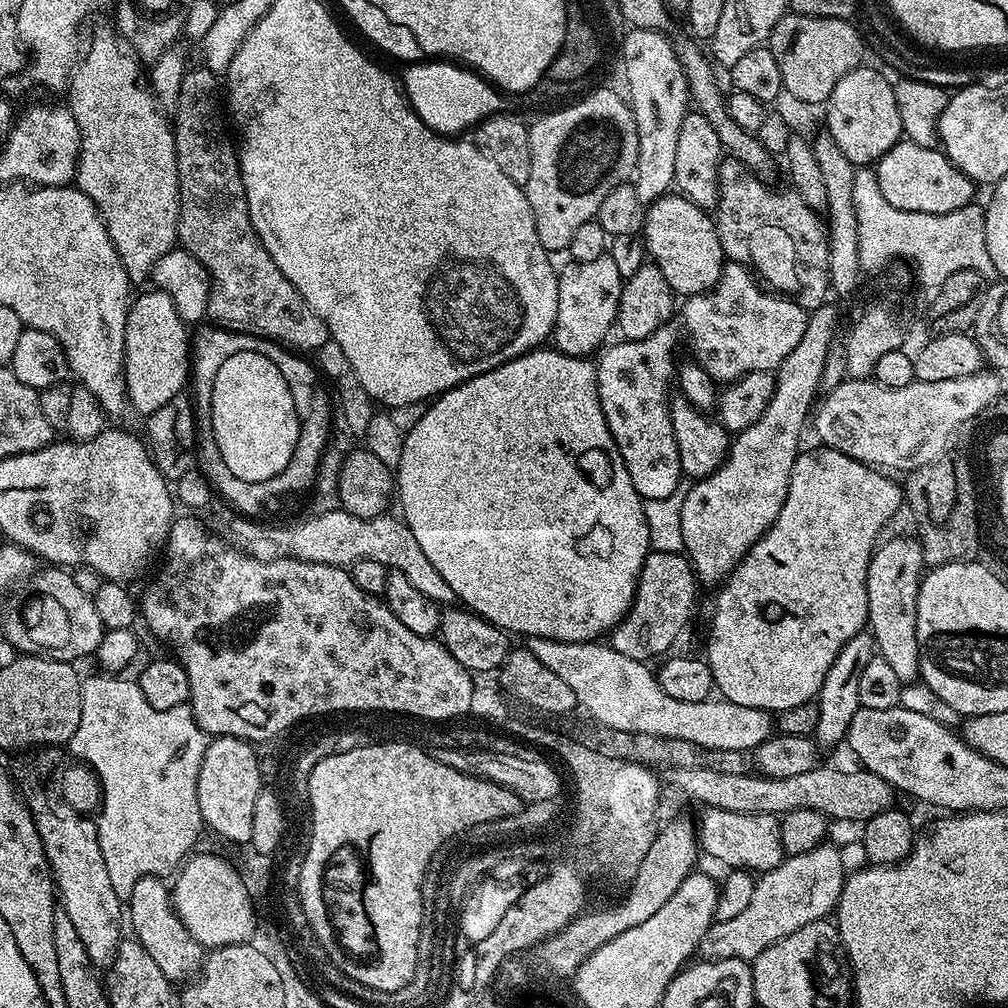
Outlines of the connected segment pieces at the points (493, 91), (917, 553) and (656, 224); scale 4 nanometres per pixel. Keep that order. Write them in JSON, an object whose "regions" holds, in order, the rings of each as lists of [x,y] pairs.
{"regions":[[[[456,62],[434,63],[409,63],[405,67],[408,69],[404,72],[404,80],[402,76],[402,87],[409,104],[431,132],[452,138],[475,129],[488,116],[501,111],[501,93],[485,77]]],[[[915,535],[912,536],[892,536],[888,541],[881,543],[879,547],[872,553],[872,561],[868,563],[868,573],[866,574],[866,602],[868,603],[868,623],[866,625],[867,631],[871,632],[872,640],[878,649],[878,655],[886,658],[886,663],[894,669],[894,674],[898,674],[901,685],[910,685],[920,675],[920,651],[918,650],[918,590],[920,589],[920,582],[922,573],[925,571],[926,565],[924,563],[924,547],[920,545],[919,539]]],[[[665,194],[647,205],[642,216],[645,253],[651,263],[662,270],[662,278],[670,282],[677,297],[687,298],[710,292],[722,274],[726,257],[718,242],[715,219],[705,209],[694,206],[685,196]]]]}

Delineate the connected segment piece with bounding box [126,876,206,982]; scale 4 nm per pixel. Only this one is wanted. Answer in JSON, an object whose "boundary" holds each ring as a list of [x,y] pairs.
{"boundary":[[[147,876],[138,881],[130,898],[126,901],[126,920],[132,923],[135,939],[154,958],[158,970],[166,974],[170,982],[187,981],[189,978],[199,973],[204,958],[206,948],[190,934],[190,930],[183,925],[182,919],[175,912],[172,904],[172,893],[169,885],[164,885],[165,881],[159,876]]]}

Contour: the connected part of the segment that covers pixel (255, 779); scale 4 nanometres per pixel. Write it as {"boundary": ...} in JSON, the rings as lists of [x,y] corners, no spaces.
{"boundary":[[[217,736],[209,743],[198,770],[198,806],[207,831],[217,832],[234,844],[247,845],[254,830],[254,801],[258,799],[262,787],[260,767],[256,761],[256,748],[247,740],[236,736]]]}

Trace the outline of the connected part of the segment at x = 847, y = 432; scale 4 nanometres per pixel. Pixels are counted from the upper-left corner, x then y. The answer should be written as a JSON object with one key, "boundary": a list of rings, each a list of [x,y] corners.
{"boundary":[[[981,370],[976,372],[973,376],[967,376],[966,378],[946,378],[942,382],[922,382],[921,380],[915,379],[911,384],[898,386],[897,388],[882,386],[874,378],[866,380],[845,378],[837,388],[827,392],[823,399],[815,405],[814,415],[811,417],[810,424],[811,427],[816,427],[816,436],[820,439],[817,441],[819,441],[821,445],[838,450],[842,454],[846,454],[855,460],[861,460],[864,464],[870,464],[877,470],[891,470],[893,473],[900,472],[899,474],[907,474],[925,468],[926,462],[930,462],[932,458],[936,458],[937,453],[942,454],[942,445],[945,444],[945,441],[948,441],[949,432],[952,432],[952,427],[956,427],[957,421],[965,420],[965,417],[972,416],[972,413],[980,416],[981,414],[988,412],[984,407],[984,404],[989,403],[992,399],[1002,395],[1000,380],[995,375],[999,376],[995,371]]]}

